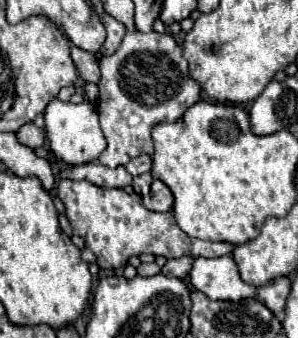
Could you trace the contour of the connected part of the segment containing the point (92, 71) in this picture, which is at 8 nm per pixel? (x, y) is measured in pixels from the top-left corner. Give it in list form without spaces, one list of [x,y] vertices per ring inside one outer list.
[[[71,44],[71,58],[79,70],[79,76],[85,80],[85,82],[93,82],[97,84],[101,74],[99,74],[99,64],[97,64],[97,56],[95,54],[89,54],[77,46]]]

